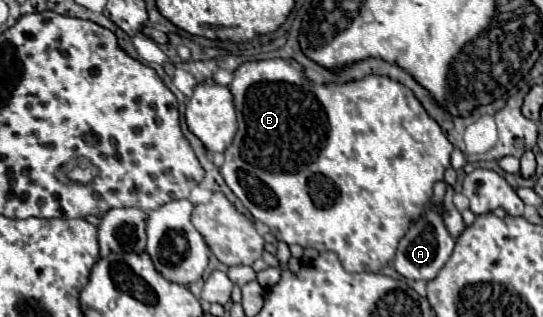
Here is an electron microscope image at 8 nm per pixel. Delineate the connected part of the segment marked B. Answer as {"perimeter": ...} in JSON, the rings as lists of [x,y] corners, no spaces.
{"perimeter":[[[262,60],[262,62],[246,62],[234,72],[234,80],[230,82],[230,92],[234,96],[234,108],[236,108],[236,120],[238,120],[238,132],[232,140],[232,144],[226,148],[226,160],[220,168],[228,188],[236,194],[236,198],[248,208],[254,220],[266,224],[270,232],[276,236],[276,240],[286,244],[300,244],[302,248],[316,248],[320,252],[334,252],[342,266],[348,272],[380,272],[386,264],[394,260],[396,246],[400,238],[410,230],[412,220],[418,220],[422,210],[428,204],[428,198],[432,198],[434,182],[444,180],[444,172],[450,166],[450,154],[454,146],[448,142],[440,126],[426,116],[424,108],[418,104],[414,94],[404,88],[402,84],[384,78],[384,76],[366,76],[364,80],[342,84],[342,86],[316,86],[302,74],[302,66],[296,60]]]}

